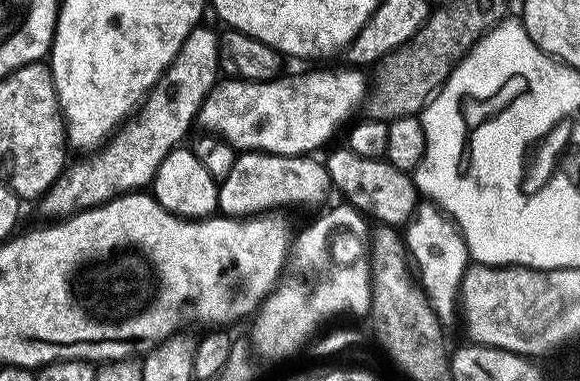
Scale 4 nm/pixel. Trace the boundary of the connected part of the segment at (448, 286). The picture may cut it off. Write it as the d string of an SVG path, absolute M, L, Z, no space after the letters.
M418 206L417 214L409 220L403 231L403 238L412 262L426 294L437 310L438 319L445 321L449 313L454 312L455 302L461 289L461 279L466 267L470 266L471 256L465 247L465 239L450 216L442 213L436 206Z

